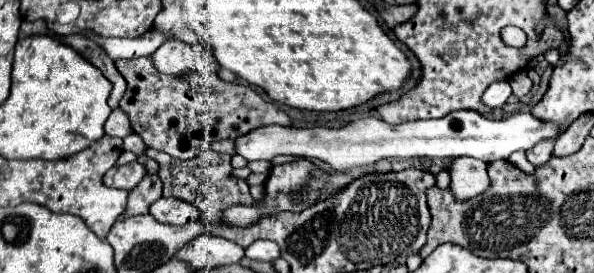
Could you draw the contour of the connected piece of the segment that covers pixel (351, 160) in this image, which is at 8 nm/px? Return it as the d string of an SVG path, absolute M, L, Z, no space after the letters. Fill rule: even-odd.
M454 111L440 119L420 119L400 125L390 125L382 119L364 117L354 123L348 123L340 129L314 127L314 129L296 129L282 125L258 127L236 139L236 153L244 159L266 159L272 161L276 155L300 155L308 159L320 159L332 169L352 169L372 165L380 159L422 159L438 157L444 161L454 161L458 157L476 157L480 161L508 159L514 151L526 151L536 141L556 139L558 127L552 123L538 121L532 113L516 113L508 119L488 119L476 111Z

